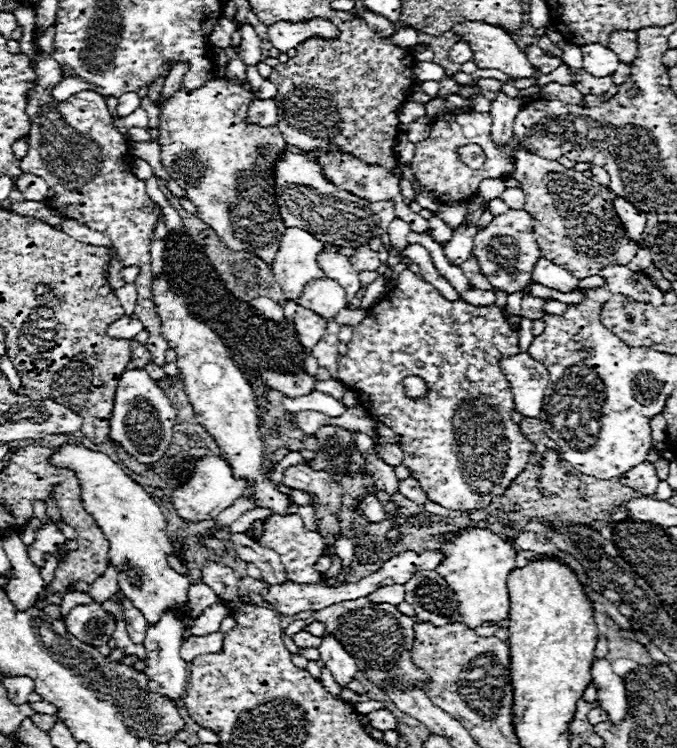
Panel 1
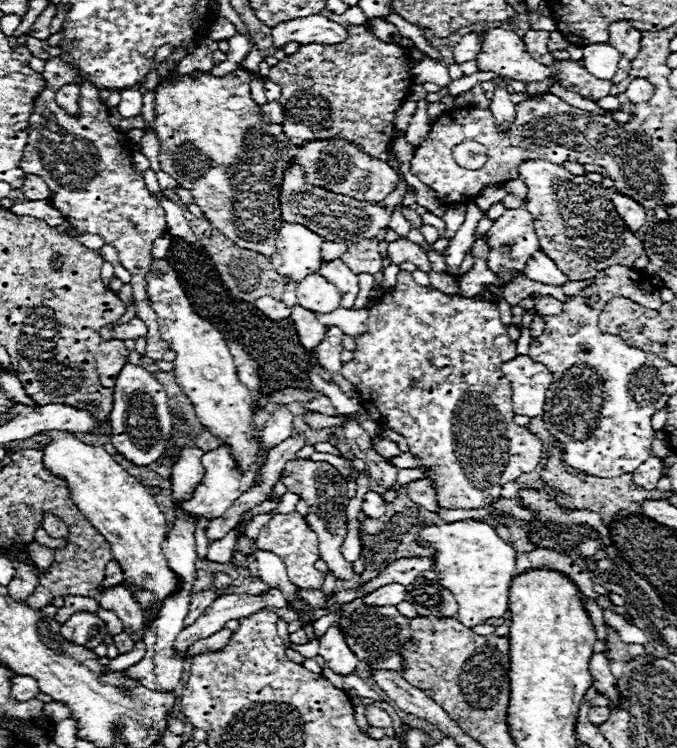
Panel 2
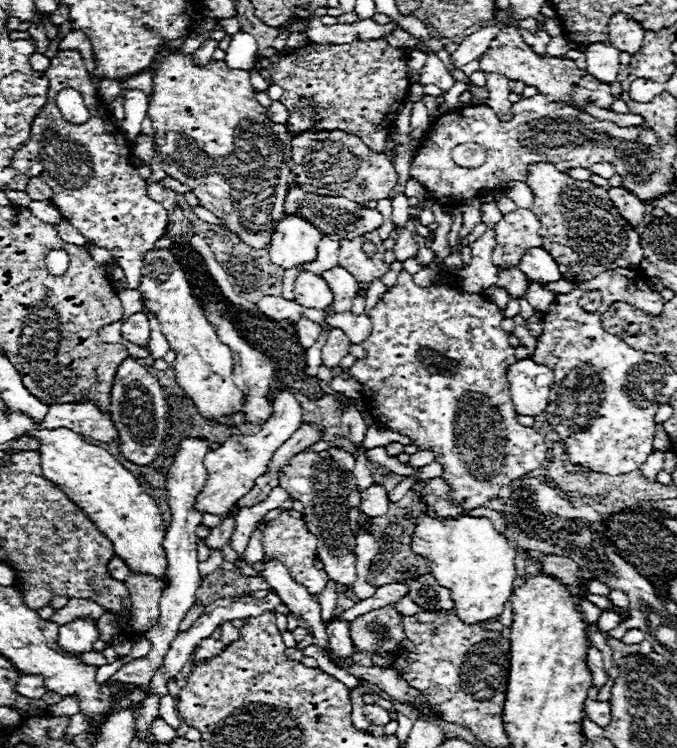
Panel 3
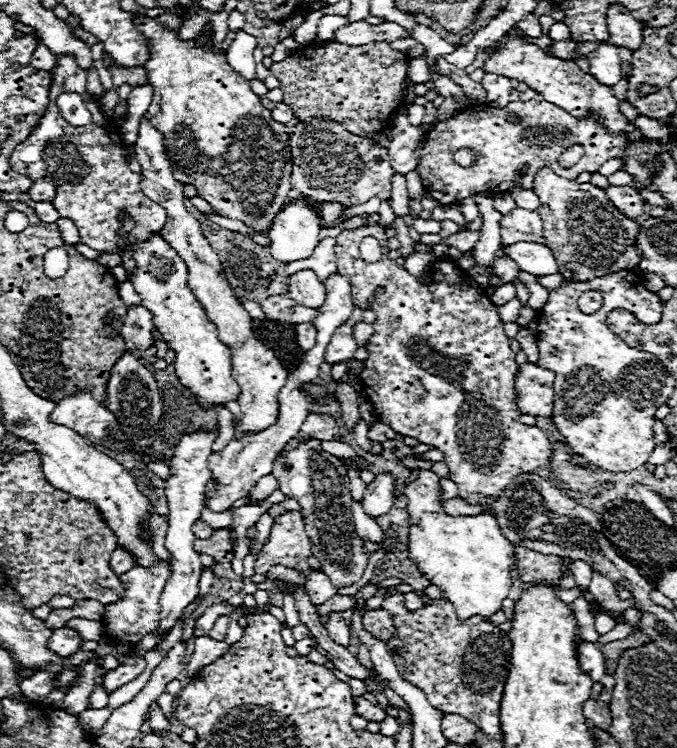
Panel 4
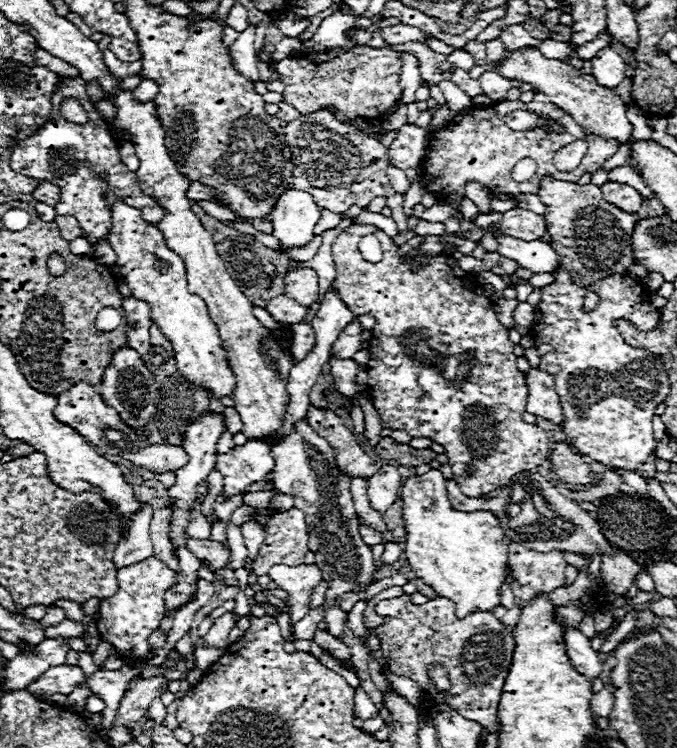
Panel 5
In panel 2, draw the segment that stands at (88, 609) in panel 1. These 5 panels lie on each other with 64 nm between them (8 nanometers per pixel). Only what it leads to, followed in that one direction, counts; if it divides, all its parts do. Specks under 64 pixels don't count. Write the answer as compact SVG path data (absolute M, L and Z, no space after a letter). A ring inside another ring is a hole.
M76 612L60 628L66 640L82 644L86 648L96 648L108 640L106 622L96 612Z

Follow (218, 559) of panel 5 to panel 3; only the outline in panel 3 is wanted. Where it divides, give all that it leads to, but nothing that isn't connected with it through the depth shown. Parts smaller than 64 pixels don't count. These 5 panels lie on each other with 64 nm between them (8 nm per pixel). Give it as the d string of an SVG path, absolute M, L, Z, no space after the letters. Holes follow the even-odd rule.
M234 512L230 518L224 518L218 526L210 528L210 534L208 534L208 538L206 538L206 544L208 544L210 548L222 550L224 560L226 560L226 562L232 562L232 564L238 562L238 552L234 552L232 546L230 546L230 536L232 536L232 532L234 532L234 516L236 516L236 512Z

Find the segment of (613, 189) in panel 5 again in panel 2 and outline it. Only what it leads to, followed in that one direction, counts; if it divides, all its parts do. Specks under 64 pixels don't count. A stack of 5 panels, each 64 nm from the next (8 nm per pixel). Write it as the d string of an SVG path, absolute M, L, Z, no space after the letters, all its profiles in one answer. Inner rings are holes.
M612 194L612 202L616 204L616 212L620 212L620 218L624 220L624 224L628 224L628 228L632 228L632 232L638 232L644 226L646 212L632 198L624 194Z

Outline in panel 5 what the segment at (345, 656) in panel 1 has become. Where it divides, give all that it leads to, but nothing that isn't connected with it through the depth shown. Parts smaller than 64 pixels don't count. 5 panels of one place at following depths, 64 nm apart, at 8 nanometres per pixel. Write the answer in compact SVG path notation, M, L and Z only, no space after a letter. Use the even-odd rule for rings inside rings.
M306 420L298 422L296 424L296 430L284 438L280 438L274 448L272 448L272 458L276 462L274 466L274 488L280 490L282 494L290 494L294 496L294 506L298 510L304 512L306 516L306 524L308 524L308 532L312 534L312 544L310 544L310 550L316 554L316 566L320 568L322 576L330 582L330 590L326 594L326 602L324 604L330 604L326 608L326 616L324 616L324 622L328 624L328 632L334 636L334 638L342 639L343 631L346 624L346 612L340 610L334 600L340 596L340 594L346 594L346 592L352 592L352 590L360 590L364 586L368 586L372 582L372 574L376 570L376 564L374 564L374 558L372 558L372 552L370 552L370 546L366 546L362 542L362 536L358 532L358 518L356 518L356 510L354 510L354 502L352 502L352 496L350 496L350 476L344 474L338 466L336 466L336 458L334 458L334 452L330 448L330 444L316 436L316 432L306 424Z

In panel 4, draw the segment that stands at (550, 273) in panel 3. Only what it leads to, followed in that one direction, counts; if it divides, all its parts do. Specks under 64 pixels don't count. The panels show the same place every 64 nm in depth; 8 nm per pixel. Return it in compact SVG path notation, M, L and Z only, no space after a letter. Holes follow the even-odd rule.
M516 242L506 248L506 254L510 260L518 264L520 270L532 274L532 276L550 276L558 272L556 258L552 250L544 244L536 242Z

